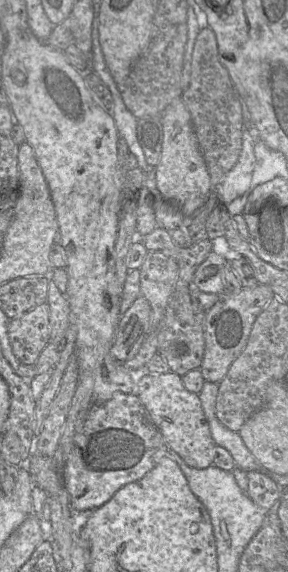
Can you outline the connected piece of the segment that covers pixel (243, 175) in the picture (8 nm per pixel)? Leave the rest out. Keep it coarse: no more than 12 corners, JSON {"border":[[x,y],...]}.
{"border":[[243,131],[237,163],[218,187],[221,206],[249,188],[256,165],[253,138]]}

